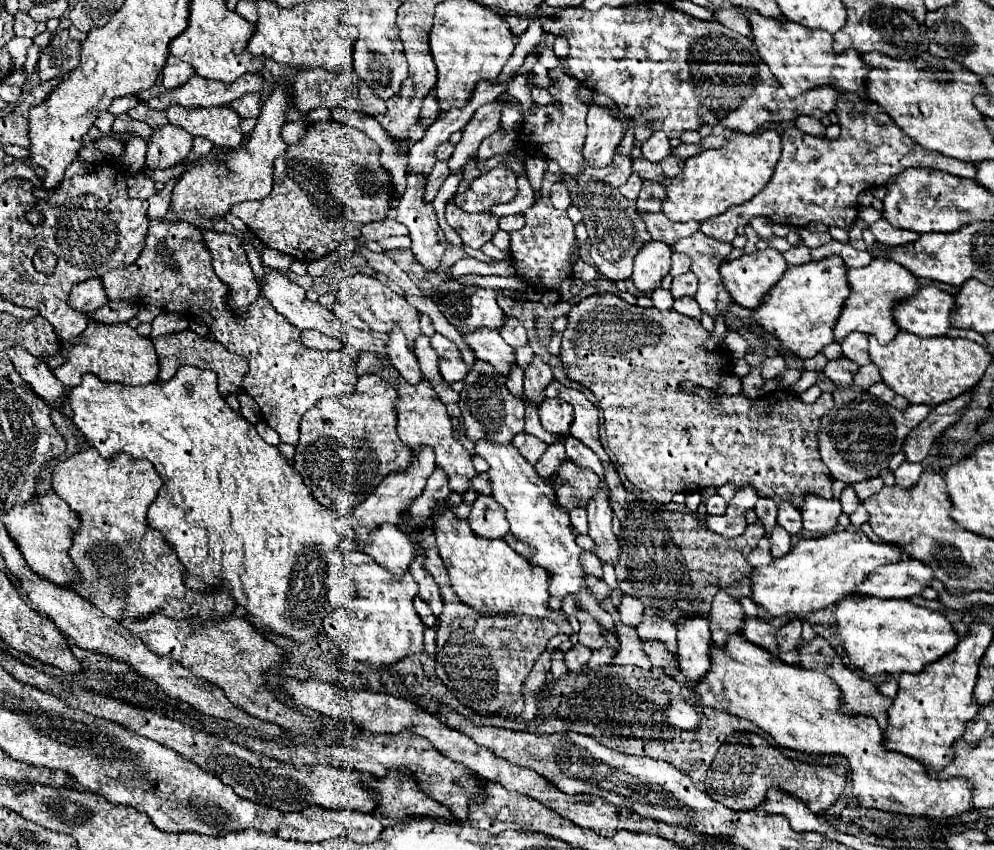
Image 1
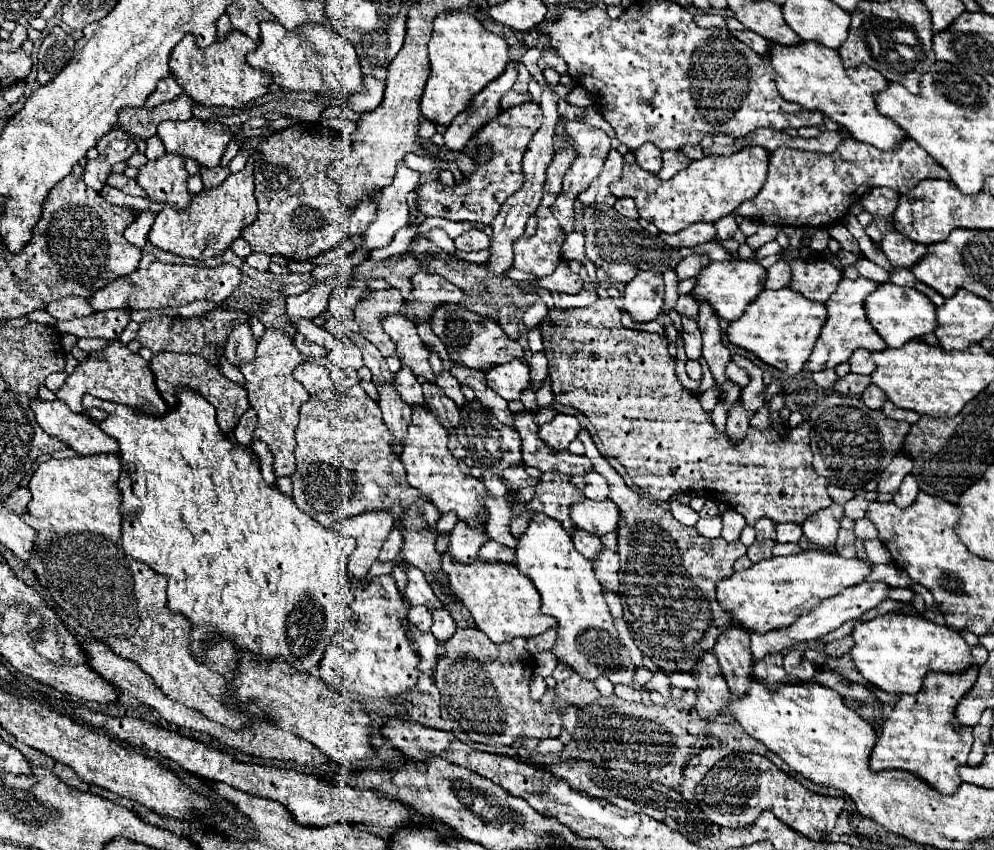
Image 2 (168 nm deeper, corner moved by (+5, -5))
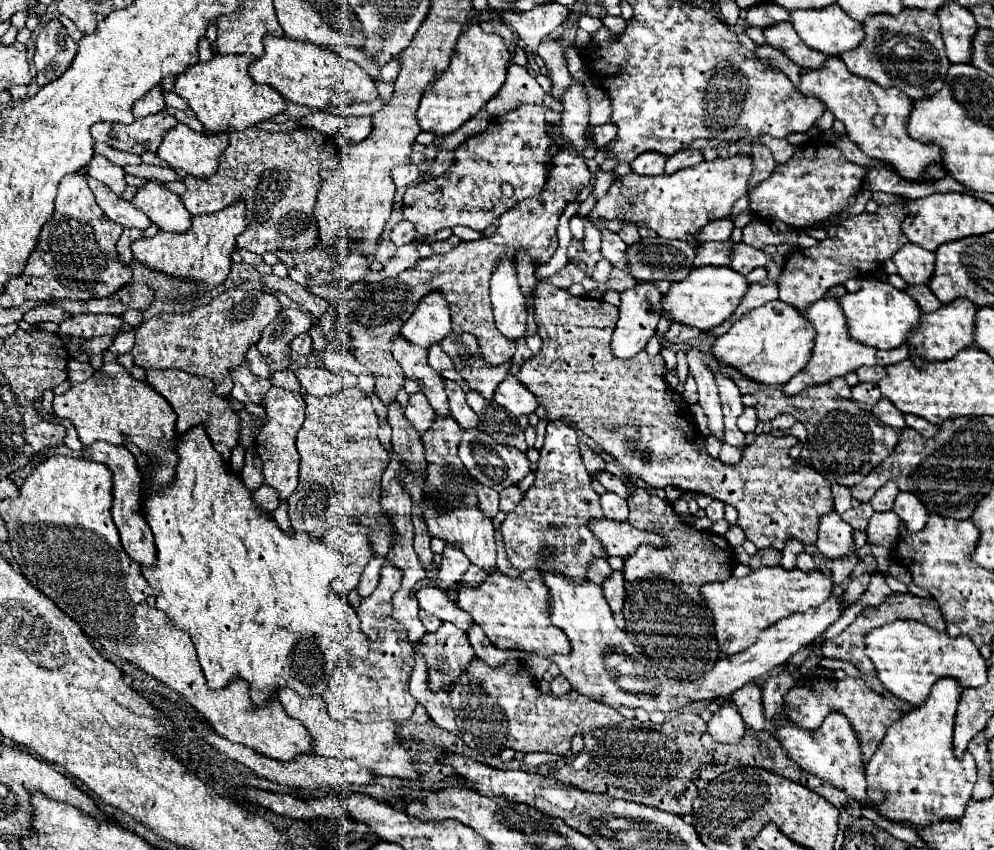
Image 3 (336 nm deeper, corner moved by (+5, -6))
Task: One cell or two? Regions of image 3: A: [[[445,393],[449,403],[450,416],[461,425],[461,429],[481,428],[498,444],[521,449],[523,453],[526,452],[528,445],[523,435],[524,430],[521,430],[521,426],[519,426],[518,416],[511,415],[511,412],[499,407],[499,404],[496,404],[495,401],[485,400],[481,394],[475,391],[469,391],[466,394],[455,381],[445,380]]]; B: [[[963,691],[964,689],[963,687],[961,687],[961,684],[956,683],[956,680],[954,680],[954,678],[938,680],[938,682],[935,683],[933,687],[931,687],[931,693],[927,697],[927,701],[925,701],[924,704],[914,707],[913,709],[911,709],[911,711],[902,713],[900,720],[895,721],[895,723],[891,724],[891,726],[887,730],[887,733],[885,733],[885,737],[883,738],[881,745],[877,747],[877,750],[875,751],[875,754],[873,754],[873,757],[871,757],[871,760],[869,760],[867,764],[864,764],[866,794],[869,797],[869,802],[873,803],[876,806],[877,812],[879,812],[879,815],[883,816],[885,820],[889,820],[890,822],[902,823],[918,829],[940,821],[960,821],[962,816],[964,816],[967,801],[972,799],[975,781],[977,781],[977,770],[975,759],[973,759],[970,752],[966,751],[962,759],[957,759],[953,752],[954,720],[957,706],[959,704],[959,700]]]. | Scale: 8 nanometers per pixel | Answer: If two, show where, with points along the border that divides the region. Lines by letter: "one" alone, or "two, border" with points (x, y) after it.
A: two, border (466, 394), (466, 404), (477, 416), (481, 427)
B: one

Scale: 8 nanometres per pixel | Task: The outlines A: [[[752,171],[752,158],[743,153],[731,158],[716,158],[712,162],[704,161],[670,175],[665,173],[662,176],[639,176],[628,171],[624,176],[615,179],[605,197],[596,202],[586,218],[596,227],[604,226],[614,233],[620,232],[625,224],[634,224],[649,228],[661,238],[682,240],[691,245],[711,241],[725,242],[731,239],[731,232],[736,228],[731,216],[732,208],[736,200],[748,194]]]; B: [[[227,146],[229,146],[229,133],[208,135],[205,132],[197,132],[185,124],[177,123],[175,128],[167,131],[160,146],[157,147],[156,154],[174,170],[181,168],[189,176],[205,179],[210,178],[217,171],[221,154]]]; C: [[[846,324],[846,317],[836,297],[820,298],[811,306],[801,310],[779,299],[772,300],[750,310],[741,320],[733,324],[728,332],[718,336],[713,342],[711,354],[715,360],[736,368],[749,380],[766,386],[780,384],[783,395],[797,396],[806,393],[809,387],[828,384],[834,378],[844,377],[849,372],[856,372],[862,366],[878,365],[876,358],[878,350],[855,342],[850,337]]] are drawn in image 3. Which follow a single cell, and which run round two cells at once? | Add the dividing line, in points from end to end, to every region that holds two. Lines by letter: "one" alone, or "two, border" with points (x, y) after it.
A: two, border (730, 216), (710, 219), (695, 233), (696, 243)
B: one
C: two, border (799, 310), (798, 312), (814, 330), (810, 357), (800, 370), (781, 385)

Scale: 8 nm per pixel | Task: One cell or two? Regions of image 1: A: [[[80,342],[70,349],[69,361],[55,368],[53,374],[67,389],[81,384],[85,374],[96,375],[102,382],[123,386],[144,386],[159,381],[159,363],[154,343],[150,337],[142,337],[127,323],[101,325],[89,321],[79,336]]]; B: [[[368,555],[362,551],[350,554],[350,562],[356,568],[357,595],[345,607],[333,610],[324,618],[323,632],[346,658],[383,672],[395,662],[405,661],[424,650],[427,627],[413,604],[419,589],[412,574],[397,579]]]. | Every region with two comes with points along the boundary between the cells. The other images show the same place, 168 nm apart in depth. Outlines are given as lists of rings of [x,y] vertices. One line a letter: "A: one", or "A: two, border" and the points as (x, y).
A: one
B: one

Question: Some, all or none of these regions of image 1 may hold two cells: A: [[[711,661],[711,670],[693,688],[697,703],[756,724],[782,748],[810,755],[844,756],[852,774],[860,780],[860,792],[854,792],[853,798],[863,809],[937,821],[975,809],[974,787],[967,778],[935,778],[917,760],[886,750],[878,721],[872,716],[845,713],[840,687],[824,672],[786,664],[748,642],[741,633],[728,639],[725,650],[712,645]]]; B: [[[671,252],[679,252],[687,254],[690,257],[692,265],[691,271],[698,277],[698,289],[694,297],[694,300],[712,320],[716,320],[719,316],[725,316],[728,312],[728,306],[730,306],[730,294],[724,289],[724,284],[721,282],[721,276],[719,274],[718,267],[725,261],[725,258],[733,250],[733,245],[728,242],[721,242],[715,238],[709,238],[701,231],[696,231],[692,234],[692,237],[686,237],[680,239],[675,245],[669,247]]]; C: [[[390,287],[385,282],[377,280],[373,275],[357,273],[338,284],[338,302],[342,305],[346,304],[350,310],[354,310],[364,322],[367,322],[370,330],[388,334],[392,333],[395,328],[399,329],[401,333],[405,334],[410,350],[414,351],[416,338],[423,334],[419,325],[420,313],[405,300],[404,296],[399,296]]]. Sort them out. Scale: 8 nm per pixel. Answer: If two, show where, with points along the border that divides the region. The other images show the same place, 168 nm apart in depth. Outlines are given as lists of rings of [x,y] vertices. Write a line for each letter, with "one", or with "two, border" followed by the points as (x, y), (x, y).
A: one
B: one
C: one

